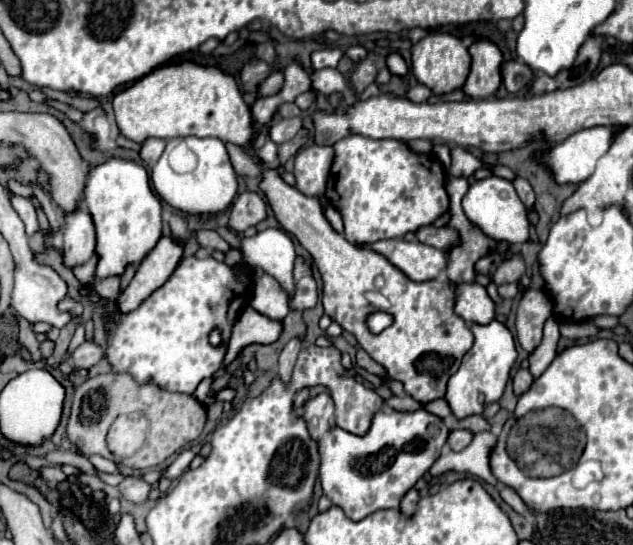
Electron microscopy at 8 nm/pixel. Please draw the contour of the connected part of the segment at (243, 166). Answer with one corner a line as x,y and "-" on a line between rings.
226,143
225,145
230,155
232,166
238,176
259,177
261,175
260,166
241,147
232,143

